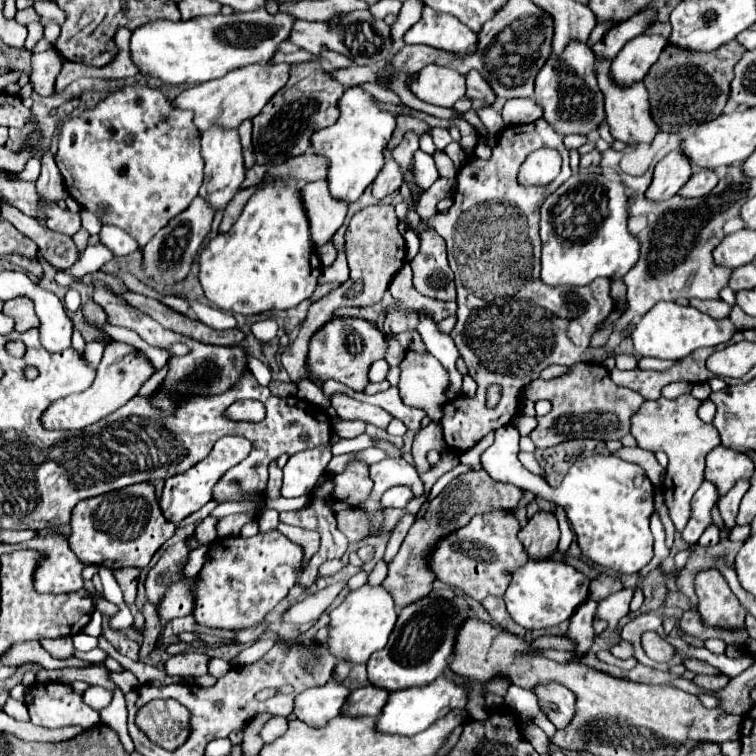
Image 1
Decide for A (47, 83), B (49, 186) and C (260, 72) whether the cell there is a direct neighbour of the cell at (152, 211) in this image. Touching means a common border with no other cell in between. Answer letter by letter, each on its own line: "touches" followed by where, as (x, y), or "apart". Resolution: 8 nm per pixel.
A: apart
B: touches (61, 175)
C: touches (191, 112)

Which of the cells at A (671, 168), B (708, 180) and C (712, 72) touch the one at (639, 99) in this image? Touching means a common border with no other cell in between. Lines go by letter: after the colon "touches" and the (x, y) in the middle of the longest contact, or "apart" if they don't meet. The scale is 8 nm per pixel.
A: apart
B: apart
C: touches (649, 106)

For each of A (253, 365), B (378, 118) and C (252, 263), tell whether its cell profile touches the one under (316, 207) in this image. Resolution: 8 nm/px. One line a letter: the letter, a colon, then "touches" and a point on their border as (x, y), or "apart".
A: apart
B: touches (332, 196)
C: touches (306, 218)

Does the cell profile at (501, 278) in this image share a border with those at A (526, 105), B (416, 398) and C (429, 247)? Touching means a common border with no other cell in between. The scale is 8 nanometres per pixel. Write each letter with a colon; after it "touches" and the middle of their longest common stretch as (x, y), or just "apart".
A: touches (523, 124)
B: touches (442, 410)
C: touches (446, 256)

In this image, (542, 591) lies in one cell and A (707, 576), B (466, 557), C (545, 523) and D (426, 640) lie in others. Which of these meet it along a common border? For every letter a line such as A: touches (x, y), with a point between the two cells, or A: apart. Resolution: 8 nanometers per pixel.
A: apart
B: touches (511, 578)
C: touches (542, 560)
D: apart

